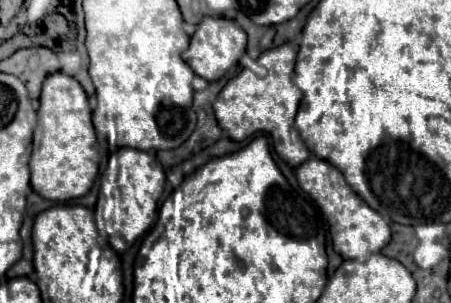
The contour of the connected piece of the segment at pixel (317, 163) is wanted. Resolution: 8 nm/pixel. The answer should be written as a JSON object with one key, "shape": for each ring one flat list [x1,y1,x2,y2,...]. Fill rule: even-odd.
{"shape":[[312,156,304,164,296,168,296,176,302,190,318,204,322,214,326,216,330,224,330,236,334,250,342,258,352,258,352,260,366,260,370,254,380,252,388,242,390,242,390,226,386,220,372,210,344,180,340,170,336,170,332,164]]}

